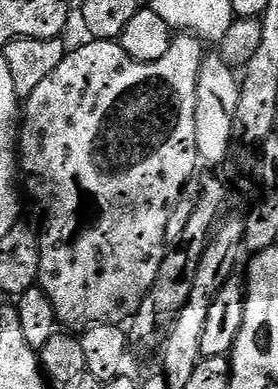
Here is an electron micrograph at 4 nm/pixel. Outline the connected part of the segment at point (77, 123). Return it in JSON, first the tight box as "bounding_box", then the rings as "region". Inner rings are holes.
{"bounding_box":[18,35,204,331],"region":[[[178,35],[173,38],[165,55],[156,59],[152,63],[144,63],[143,61],[133,61],[127,53],[122,49],[121,44],[117,40],[99,41],[97,39],[87,40],[87,45],[82,45],[78,50],[67,52],[65,59],[60,63],[60,67],[56,67],[56,71],[52,71],[52,75],[48,75],[48,79],[44,79],[44,83],[40,83],[40,87],[36,87],[36,91],[32,91],[30,97],[25,98],[24,112],[20,117],[20,132],[18,134],[18,163],[20,166],[20,177],[26,180],[26,189],[24,185],[24,193],[31,197],[38,204],[38,209],[42,212],[42,229],[40,225],[40,236],[38,246],[40,247],[40,271],[38,272],[38,285],[48,295],[48,299],[52,299],[52,307],[56,307],[56,315],[59,322],[67,330],[81,331],[87,329],[90,325],[122,325],[129,322],[130,318],[137,313],[140,303],[148,295],[148,291],[152,287],[152,283],[156,283],[156,271],[160,271],[160,263],[166,257],[168,245],[166,241],[166,228],[170,225],[170,216],[174,213],[174,208],[178,205],[178,200],[182,197],[182,188],[190,181],[190,176],[194,173],[194,168],[200,165],[198,148],[196,147],[196,79],[200,75],[200,67],[202,66],[202,58],[204,56],[203,42],[199,41],[193,35]]]}

